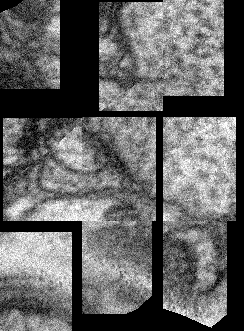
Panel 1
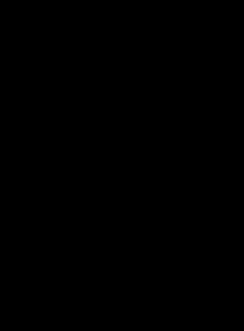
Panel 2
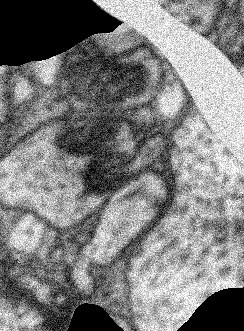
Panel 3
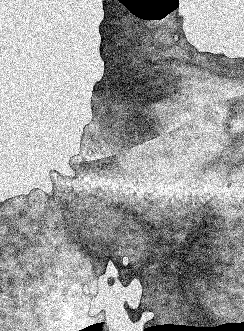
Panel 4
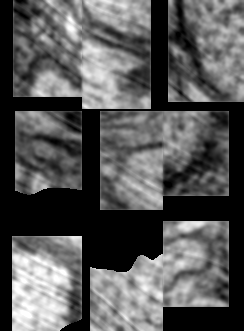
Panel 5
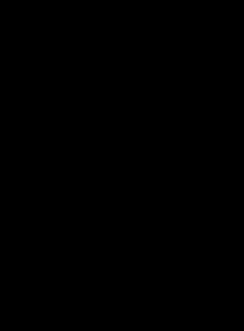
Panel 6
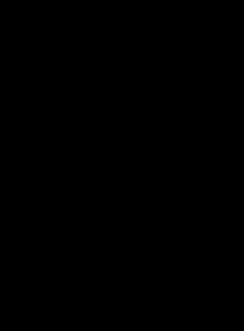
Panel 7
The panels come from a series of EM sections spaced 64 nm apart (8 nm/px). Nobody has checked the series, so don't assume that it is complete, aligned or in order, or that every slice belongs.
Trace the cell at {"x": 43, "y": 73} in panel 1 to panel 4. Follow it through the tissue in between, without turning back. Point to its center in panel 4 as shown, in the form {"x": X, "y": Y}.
{"x": 108, "y": 231}

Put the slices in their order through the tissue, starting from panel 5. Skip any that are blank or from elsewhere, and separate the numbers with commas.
5, 3, 4, 1

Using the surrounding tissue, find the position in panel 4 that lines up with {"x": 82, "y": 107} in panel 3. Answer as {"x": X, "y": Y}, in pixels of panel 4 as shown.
{"x": 128, "y": 61}

